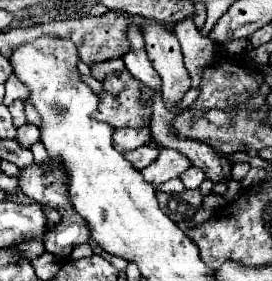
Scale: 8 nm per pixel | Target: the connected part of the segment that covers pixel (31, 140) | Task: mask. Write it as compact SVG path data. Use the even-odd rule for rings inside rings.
M30 123L18 127L18 137L16 137L16 141L18 141L22 147L30 149L36 141L40 141L40 131L38 131L38 127L36 127L36 125L30 125Z

